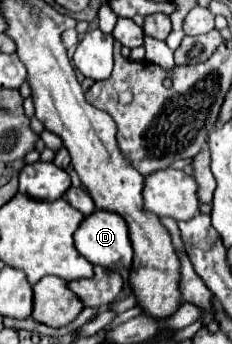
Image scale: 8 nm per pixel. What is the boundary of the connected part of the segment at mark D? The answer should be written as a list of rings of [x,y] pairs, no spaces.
[[[97,209],[93,215],[85,217],[81,227],[77,229],[75,247],[89,263],[101,265],[101,267],[107,267],[107,269],[121,273],[121,277],[125,279],[125,287],[127,287],[127,275],[129,275],[129,269],[131,269],[131,261],[133,261],[133,247],[131,247],[129,229],[127,229],[123,217],[119,217],[111,211],[99,211]]]

